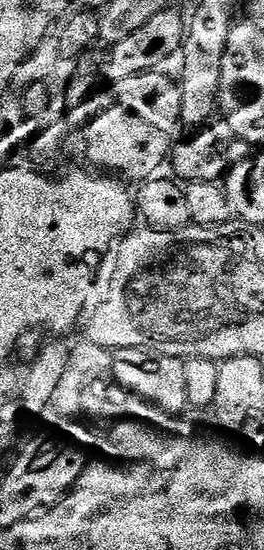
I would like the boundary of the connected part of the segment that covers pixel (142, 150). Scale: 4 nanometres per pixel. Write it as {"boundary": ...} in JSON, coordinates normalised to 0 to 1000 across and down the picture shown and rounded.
{"boundary":[[[527,133],[447,144],[420,164],[420,187],[345,224],[326,224],[330,287],[364,311],[500,324],[527,335],[598,318],[644,289],[652,265],[686,238],[686,156],[667,144],[659,149],[602,133]]]}

